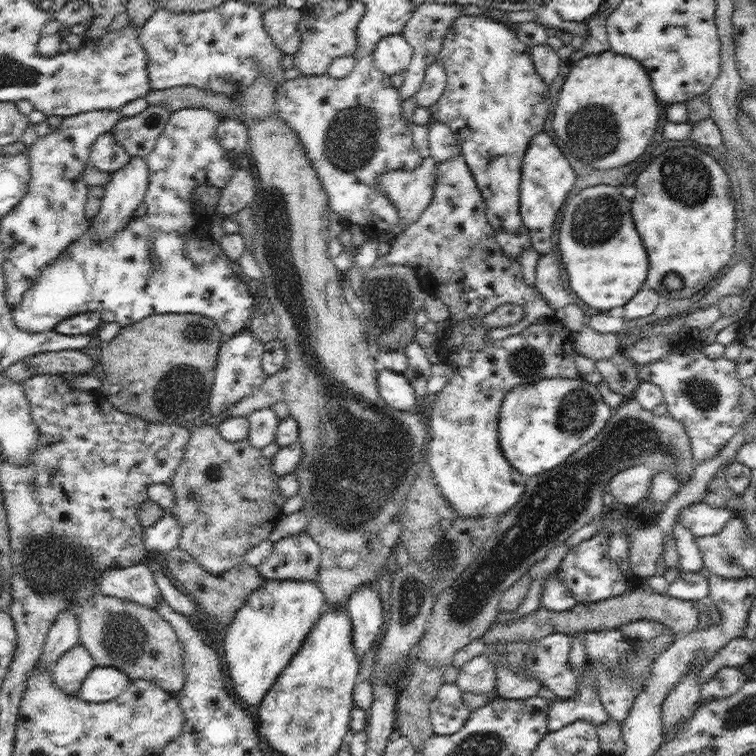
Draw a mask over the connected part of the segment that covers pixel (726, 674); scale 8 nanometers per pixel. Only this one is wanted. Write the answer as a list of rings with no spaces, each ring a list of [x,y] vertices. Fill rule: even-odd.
[[[722,666],[719,672],[706,684],[700,692],[700,701],[710,701],[710,699],[718,699],[720,697],[728,697],[742,688],[747,676],[740,672],[736,666]]]

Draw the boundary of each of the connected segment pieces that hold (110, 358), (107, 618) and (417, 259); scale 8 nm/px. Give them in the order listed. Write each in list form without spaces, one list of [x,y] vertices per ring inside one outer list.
[[[199,314],[150,315],[138,324],[122,327],[108,346],[102,349],[103,396],[119,412],[138,416],[146,423],[179,425],[188,429],[204,427],[210,422],[211,390],[218,352],[224,339],[218,325]]]
[[[96,593],[83,602],[77,617],[79,642],[94,657],[95,665],[118,668],[130,681],[148,680],[173,694],[184,687],[182,644],[174,627],[155,608]]]
[[[462,154],[439,162],[438,168],[434,172],[434,197],[432,197],[431,204],[418,217],[416,222],[413,222],[393,240],[389,253],[379,259],[373,267],[406,266],[416,271],[424,290],[442,300],[448,307],[448,320],[451,324],[460,323],[466,317],[480,316],[482,318],[494,312],[502,304],[519,304],[523,307],[525,315],[517,324],[498,327],[497,329],[489,328],[486,331],[486,341],[492,343],[492,341],[500,341],[510,335],[518,334],[530,325],[536,325],[549,320],[549,318],[554,318],[555,310],[535,286],[528,286],[528,282],[522,276],[520,262],[512,260],[504,254],[504,250],[500,248],[500,244],[495,239],[492,225],[488,222],[486,208],[482,193]]]

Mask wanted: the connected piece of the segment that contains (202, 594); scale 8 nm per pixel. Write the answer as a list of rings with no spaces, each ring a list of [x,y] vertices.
[[[179,546],[174,547],[167,555],[163,556],[162,560],[166,572],[181,589],[190,597],[194,596],[195,603],[200,608],[204,608],[204,612],[208,616],[212,616],[222,626],[229,626],[234,620],[235,613],[242,608],[251,593],[261,588],[262,583],[266,582],[257,566],[251,566],[244,561],[220,574],[210,573],[200,566],[200,563],[188,551]]]

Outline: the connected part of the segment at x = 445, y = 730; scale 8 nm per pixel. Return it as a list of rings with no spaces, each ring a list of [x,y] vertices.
[[[456,683],[440,685],[438,695],[430,703],[433,733],[452,735],[466,724],[473,710],[468,703],[464,703],[462,693],[463,690]]]

